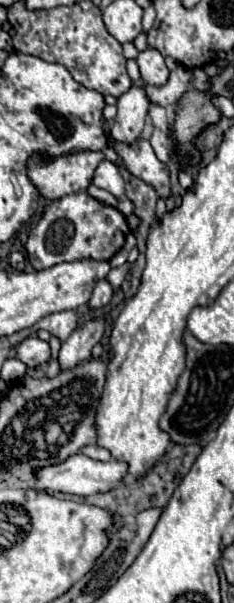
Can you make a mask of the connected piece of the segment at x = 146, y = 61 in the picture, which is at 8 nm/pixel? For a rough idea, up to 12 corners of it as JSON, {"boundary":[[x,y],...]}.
{"boundary":[[153,47],[137,55],[143,83],[163,85],[169,77],[163,55]]}

